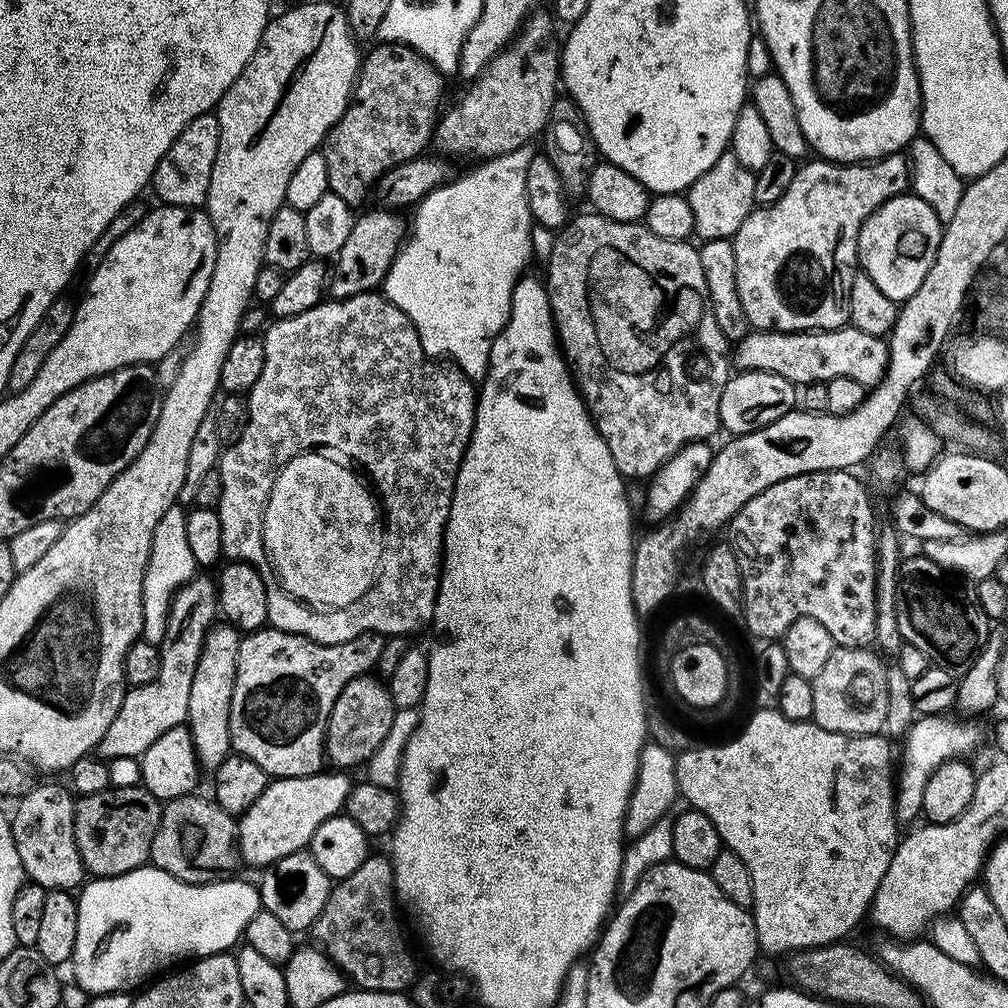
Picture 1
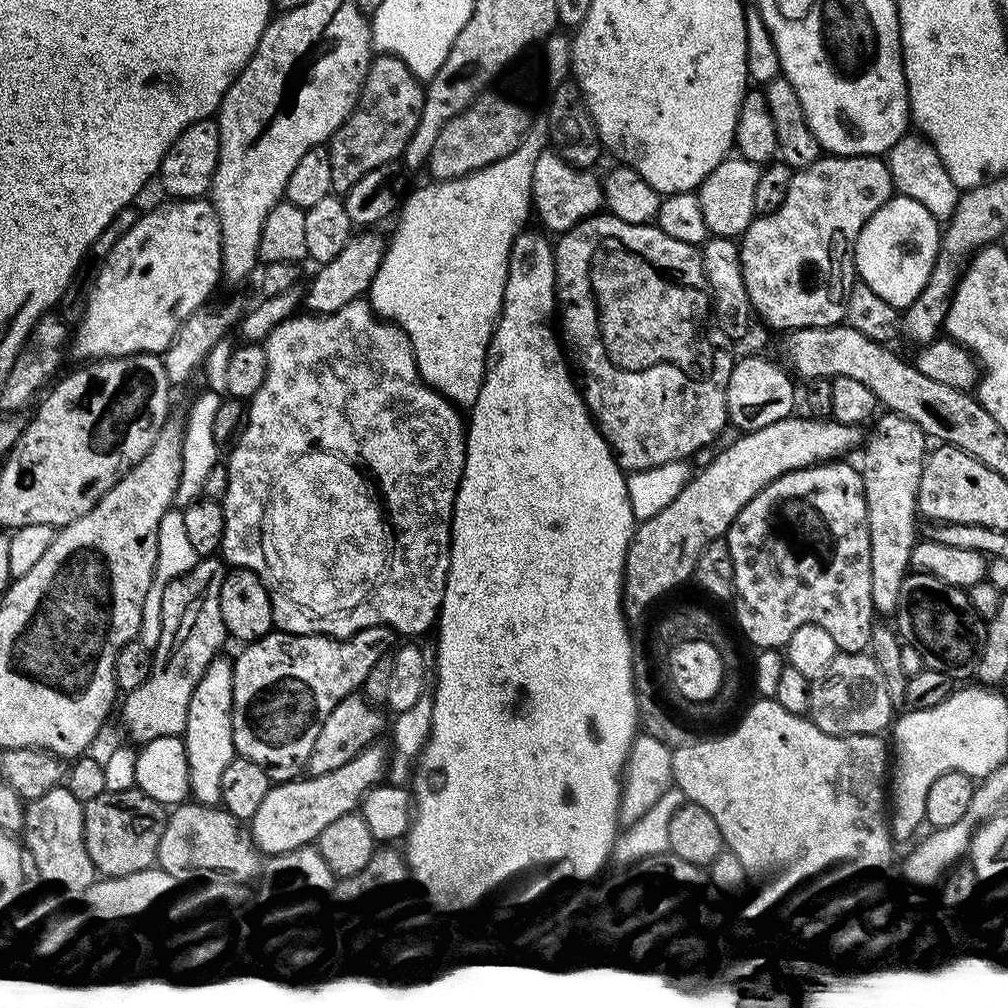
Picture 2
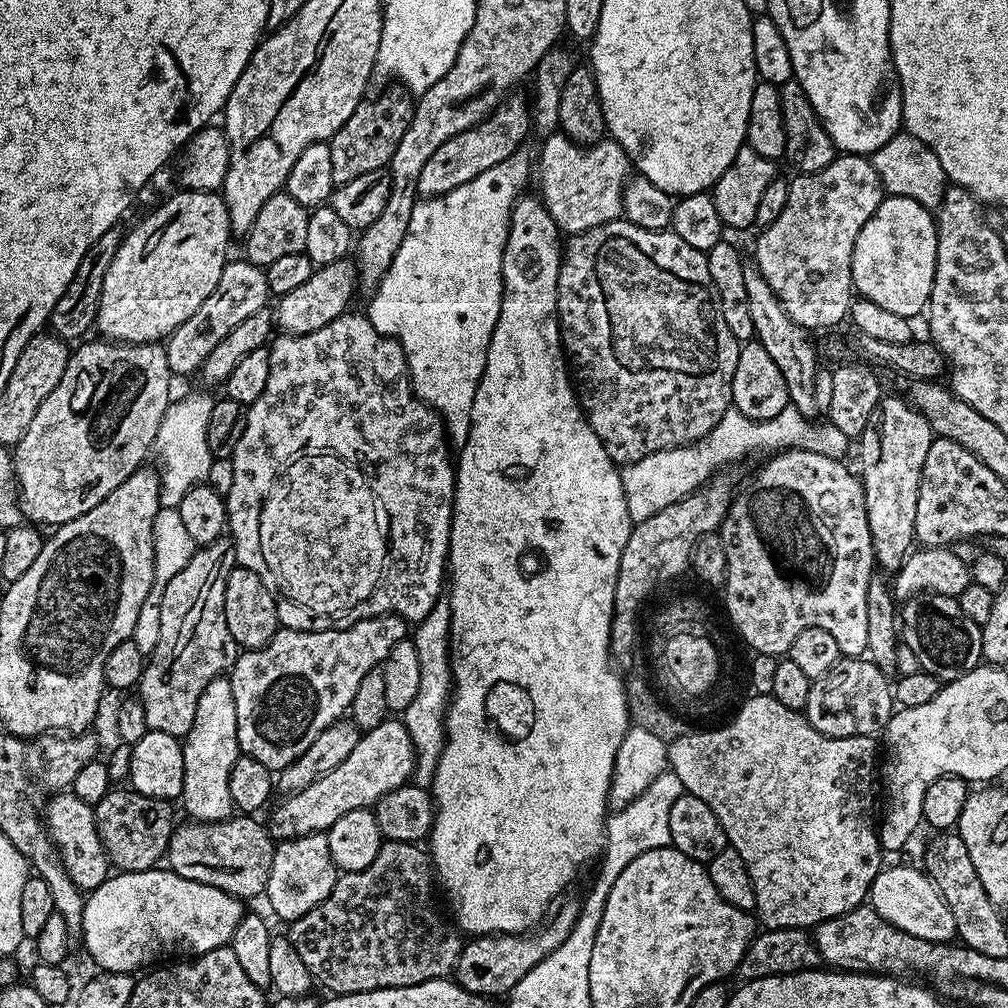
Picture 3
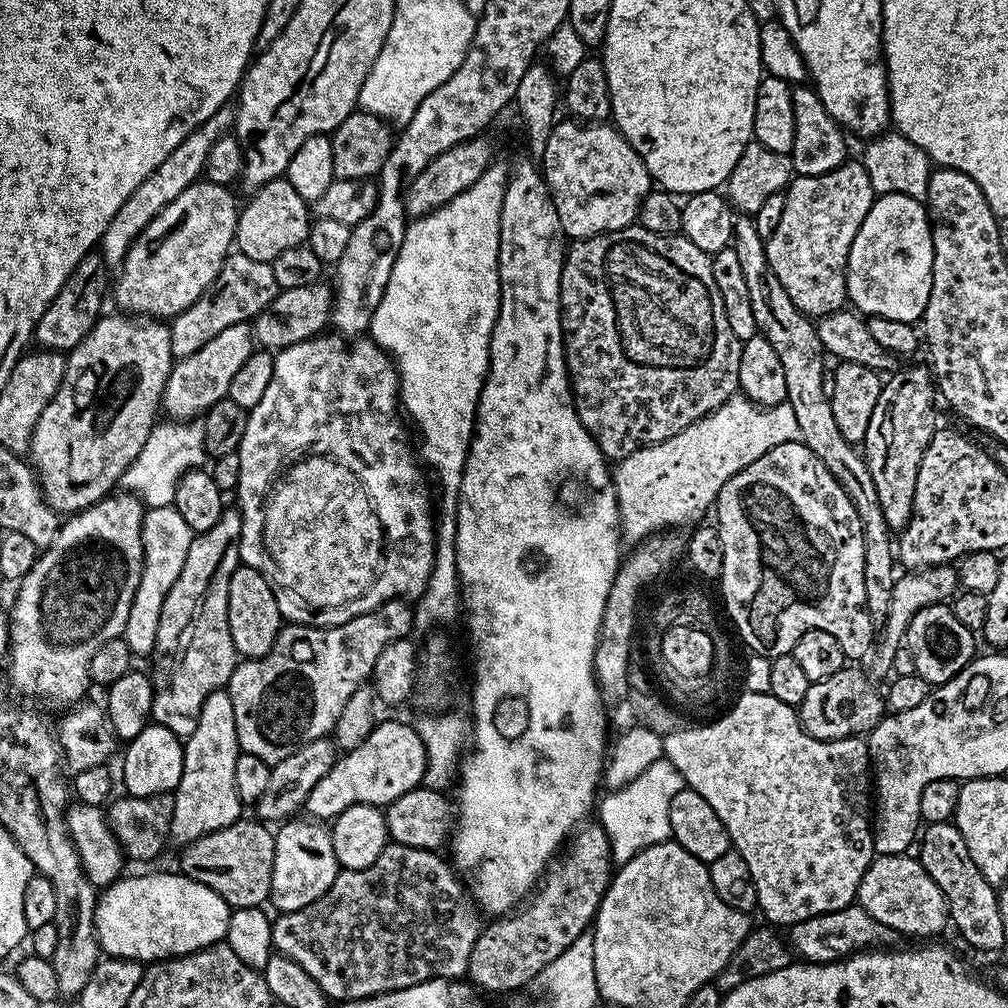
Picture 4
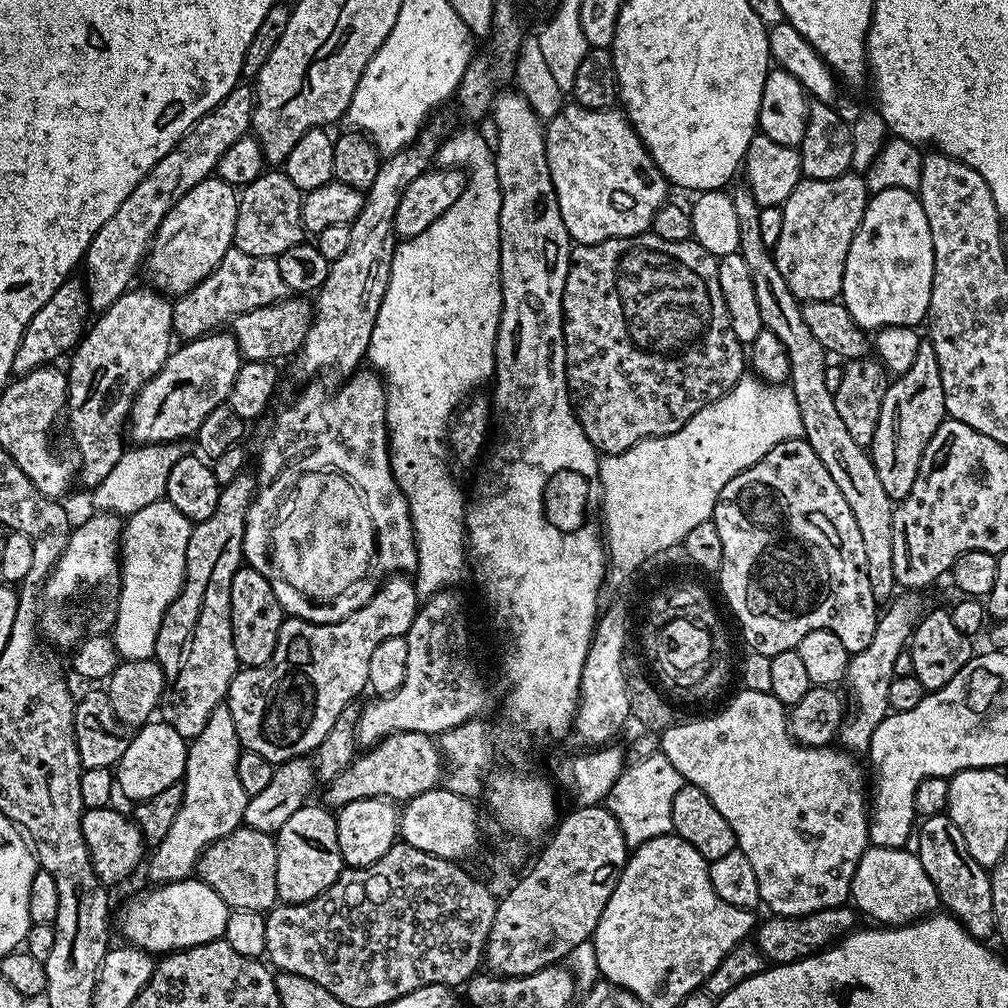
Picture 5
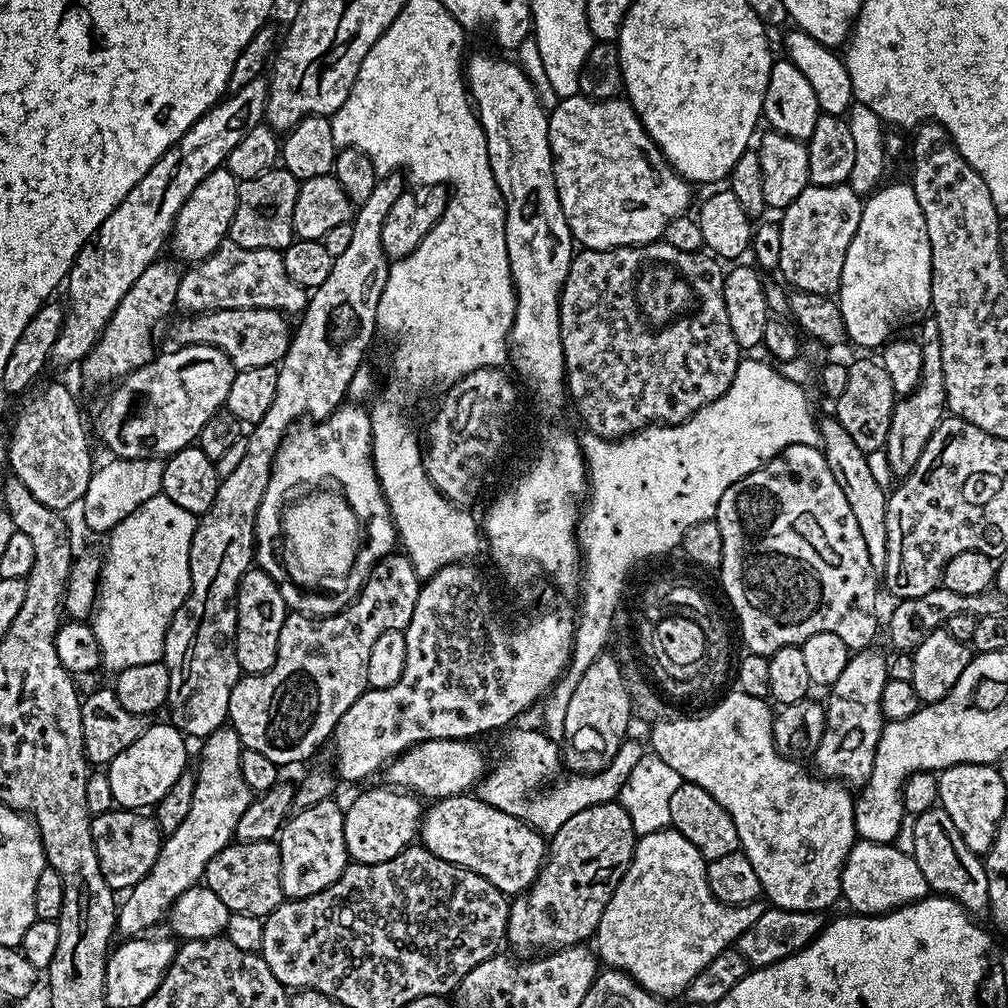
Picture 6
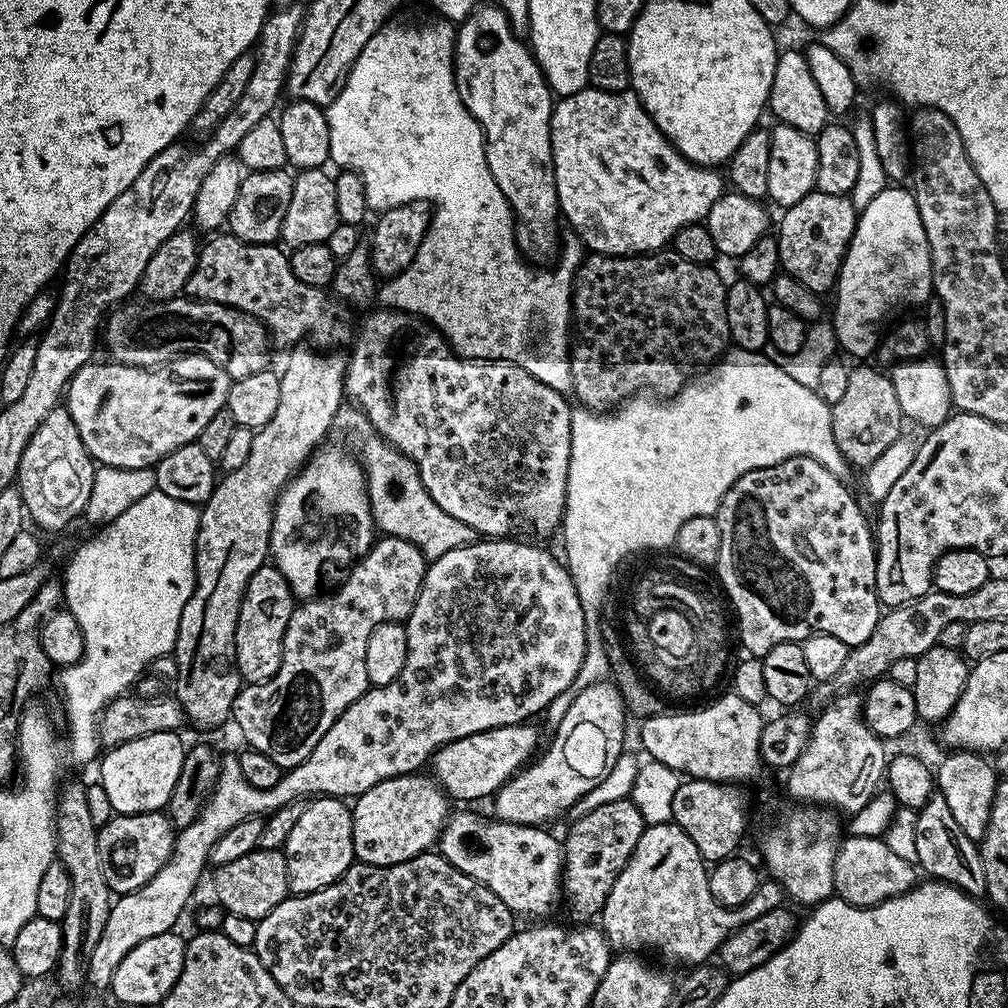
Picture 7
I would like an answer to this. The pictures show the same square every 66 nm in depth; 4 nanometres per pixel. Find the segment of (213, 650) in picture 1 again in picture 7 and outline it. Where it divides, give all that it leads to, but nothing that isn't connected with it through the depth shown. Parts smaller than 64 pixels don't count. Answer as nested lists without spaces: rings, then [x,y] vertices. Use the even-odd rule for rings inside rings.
[[[230,754],[225,760],[223,757],[219,761],[216,778],[212,781],[212,791],[208,793],[203,808],[197,814],[196,820],[190,822],[190,826],[176,832],[176,843],[173,844],[170,858],[164,863],[162,870],[158,870],[158,874],[154,874],[154,878],[150,878],[150,882],[146,882],[138,890],[117,895],[113,899],[112,909],[106,918],[106,926],[102,926],[102,938],[98,938],[98,946],[94,946],[94,950],[88,955],[87,983],[93,984],[96,988],[111,989],[114,970],[118,970],[122,958],[126,958],[126,954],[130,954],[130,950],[134,950],[134,946],[138,946],[138,942],[146,942],[146,938],[158,938],[158,934],[173,931],[177,927],[175,924],[179,922],[180,915],[184,912],[184,907],[191,902],[192,895],[196,892],[196,883],[204,876],[204,867],[209,867],[214,842],[218,842],[218,838],[222,838],[222,834],[226,834],[226,830],[234,830],[234,826],[238,826],[238,822],[246,822],[246,818],[251,816],[264,818],[282,806],[286,806],[289,797],[280,796],[280,794],[282,794],[280,788],[258,790],[254,786],[250,786],[250,782],[246,782],[246,778],[242,778],[242,766],[238,766],[238,755]]]

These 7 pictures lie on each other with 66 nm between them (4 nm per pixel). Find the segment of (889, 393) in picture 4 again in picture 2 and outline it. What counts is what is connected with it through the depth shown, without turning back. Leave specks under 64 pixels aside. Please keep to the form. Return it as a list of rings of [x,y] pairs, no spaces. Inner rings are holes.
[[[885,411],[883,414],[877,415],[872,426],[873,428],[866,432],[866,439],[862,444],[862,453],[864,452],[864,464],[862,463],[864,497],[868,507],[868,529],[870,530],[870,594],[872,595],[873,609],[879,615],[880,612],[884,615],[881,617],[892,618],[895,617],[896,607],[900,604],[902,582],[910,571],[912,547],[918,543],[916,499],[918,498],[918,486],[926,459],[926,447],[924,448],[926,437],[917,424],[902,418],[897,412]]]

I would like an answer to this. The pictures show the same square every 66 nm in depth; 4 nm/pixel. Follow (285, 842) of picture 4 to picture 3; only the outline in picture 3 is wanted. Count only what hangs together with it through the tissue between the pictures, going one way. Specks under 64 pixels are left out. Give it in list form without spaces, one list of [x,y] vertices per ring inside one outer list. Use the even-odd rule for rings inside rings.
[[[311,832],[305,836],[295,836],[293,840],[282,840],[275,845],[272,854],[272,865],[270,866],[270,878],[266,889],[268,904],[272,907],[272,912],[276,916],[281,916],[284,922],[291,922],[302,918],[314,906],[321,904],[330,894],[330,890],[336,885],[338,869],[330,858],[330,846],[328,837],[323,832]]]

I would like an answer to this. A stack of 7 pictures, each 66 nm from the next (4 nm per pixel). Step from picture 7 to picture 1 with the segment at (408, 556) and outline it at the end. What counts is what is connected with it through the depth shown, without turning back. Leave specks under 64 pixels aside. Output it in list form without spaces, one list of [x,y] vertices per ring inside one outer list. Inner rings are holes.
[[[271,626],[259,628],[256,632],[250,632],[241,635],[240,645],[238,646],[238,658],[236,659],[236,681],[234,682],[234,694],[230,702],[230,738],[232,739],[232,748],[239,755],[251,758],[266,770],[270,778],[298,778],[299,776],[313,776],[316,772],[325,767],[326,757],[324,754],[324,735],[326,726],[330,718],[330,710],[334,710],[334,702],[338,694],[342,694],[342,686],[354,678],[371,673],[375,669],[378,658],[382,654],[382,646],[385,637],[379,632],[363,632],[358,634],[358,638],[350,638],[350,642],[341,644],[320,644],[316,640],[307,640],[304,636],[299,636],[293,632],[283,632]]]

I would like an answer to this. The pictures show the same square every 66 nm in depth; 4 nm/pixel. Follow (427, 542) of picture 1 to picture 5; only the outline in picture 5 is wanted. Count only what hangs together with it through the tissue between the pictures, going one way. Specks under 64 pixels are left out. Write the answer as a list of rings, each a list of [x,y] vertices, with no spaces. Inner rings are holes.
[[[357,370],[347,377],[348,380],[336,393],[331,396],[320,384],[312,384],[300,392],[300,397],[293,404],[288,404],[276,416],[272,429],[264,436],[260,444],[260,457],[256,460],[254,475],[256,477],[256,496],[252,499],[252,505],[246,518],[246,530],[242,538],[242,550],[247,567],[258,570],[270,582],[274,594],[280,605],[284,607],[289,617],[309,620],[315,624],[333,624],[342,618],[346,618],[354,610],[362,607],[365,600],[372,597],[373,589],[364,588],[360,596],[345,594],[335,600],[317,602],[310,597],[303,596],[294,586],[280,576],[280,571],[273,563],[272,554],[272,524],[280,496],[276,494],[280,484],[276,481],[276,472],[285,468],[288,472],[305,473],[314,472],[317,469],[335,470],[346,476],[355,484],[357,490],[364,498],[366,510],[376,533],[376,551],[374,564],[380,567],[384,574],[408,574],[416,567],[416,535],[412,529],[412,519],[406,498],[398,486],[398,482],[392,473],[392,458],[388,447],[388,423],[386,422],[386,385],[375,371]]]

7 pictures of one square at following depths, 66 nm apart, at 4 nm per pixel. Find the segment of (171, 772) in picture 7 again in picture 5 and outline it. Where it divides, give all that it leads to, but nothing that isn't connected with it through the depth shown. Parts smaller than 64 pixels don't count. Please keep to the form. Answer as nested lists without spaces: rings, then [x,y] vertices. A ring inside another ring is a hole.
[[[149,722],[129,739],[126,754],[122,754],[119,764],[115,765],[116,788],[131,802],[149,800],[154,794],[166,790],[166,786],[181,783],[188,757],[188,744],[174,730],[163,722]]]

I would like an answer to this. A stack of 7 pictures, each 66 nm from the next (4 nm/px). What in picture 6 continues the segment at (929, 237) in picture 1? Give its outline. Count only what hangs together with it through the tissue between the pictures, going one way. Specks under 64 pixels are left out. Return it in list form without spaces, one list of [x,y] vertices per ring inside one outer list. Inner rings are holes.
[[[911,183],[892,184],[881,187],[879,190],[871,193],[864,200],[864,209],[862,210],[862,222],[858,222],[858,230],[846,250],[846,262],[842,262],[842,282],[838,293],[838,303],[842,310],[842,322],[846,326],[846,337],[849,341],[853,340],[860,348],[876,348],[888,343],[893,339],[895,328],[900,328],[903,324],[908,324],[911,320],[919,321],[931,309],[932,306],[932,243],[926,234],[926,218],[922,214],[922,206],[918,206],[918,198],[914,194]]]

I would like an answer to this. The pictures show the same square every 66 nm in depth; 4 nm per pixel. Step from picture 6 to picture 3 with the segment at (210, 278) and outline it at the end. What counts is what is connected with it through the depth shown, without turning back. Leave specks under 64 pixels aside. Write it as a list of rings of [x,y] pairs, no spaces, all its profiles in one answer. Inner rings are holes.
[[[246,258],[229,259],[222,270],[222,278],[218,278],[218,286],[210,290],[210,298],[173,330],[171,336],[167,337],[164,349],[166,350],[166,362],[173,377],[188,376],[191,372],[199,373],[204,367],[206,358],[234,330],[234,326],[242,326],[250,314],[258,314],[258,310],[269,307],[270,293],[264,268],[259,264],[252,264]]]

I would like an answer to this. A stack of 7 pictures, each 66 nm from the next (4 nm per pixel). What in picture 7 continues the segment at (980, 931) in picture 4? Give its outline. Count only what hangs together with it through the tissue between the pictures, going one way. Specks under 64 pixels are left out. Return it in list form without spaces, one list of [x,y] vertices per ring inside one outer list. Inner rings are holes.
[[[933,794],[930,802],[917,811],[917,829],[914,841],[918,850],[916,864],[925,877],[941,884],[952,884],[968,896],[983,897],[986,893],[986,870],[982,870],[982,858],[977,841],[966,838],[958,827],[946,798]]]

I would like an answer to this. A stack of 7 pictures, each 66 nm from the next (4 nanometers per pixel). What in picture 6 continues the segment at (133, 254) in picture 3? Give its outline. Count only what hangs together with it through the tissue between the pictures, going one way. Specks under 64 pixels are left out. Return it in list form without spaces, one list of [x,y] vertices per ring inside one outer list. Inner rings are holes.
[[[221,166],[206,174],[198,186],[194,186],[194,194],[186,198],[182,210],[176,216],[170,233],[170,252],[177,261],[195,262],[205,260],[218,246],[228,239],[230,222],[234,218],[234,206],[238,206],[238,190],[240,185],[230,174],[227,167]]]

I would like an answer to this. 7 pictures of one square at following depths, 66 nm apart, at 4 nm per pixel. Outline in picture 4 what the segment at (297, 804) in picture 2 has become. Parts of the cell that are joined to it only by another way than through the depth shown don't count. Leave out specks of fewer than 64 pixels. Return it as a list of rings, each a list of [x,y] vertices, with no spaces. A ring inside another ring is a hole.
[[[381,719],[376,729],[356,748],[347,749],[336,764],[310,790],[303,811],[317,822],[331,822],[350,806],[373,804],[378,809],[392,804],[394,798],[421,787],[426,770],[426,750],[411,723]]]

